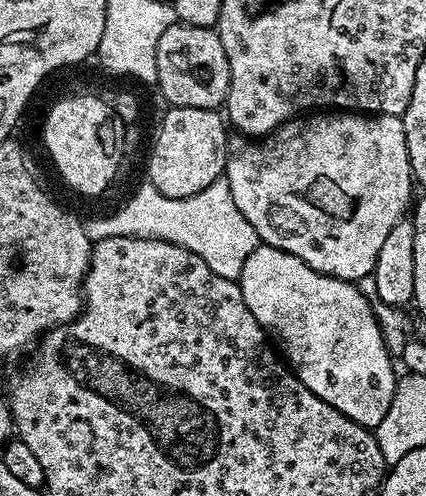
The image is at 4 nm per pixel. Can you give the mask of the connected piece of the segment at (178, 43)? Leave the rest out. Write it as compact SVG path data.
M180 22L172 24L167 30L163 30L163 38L159 38L159 46L155 54L155 66L157 67L156 91L161 91L161 96L166 100L166 105L174 108L211 108L220 109L225 103L227 94L229 93L229 83L231 82L231 70L227 62L227 50L223 50L223 42L219 42L219 34L213 28L204 28L203 26L195 26L194 24L182 24Z

